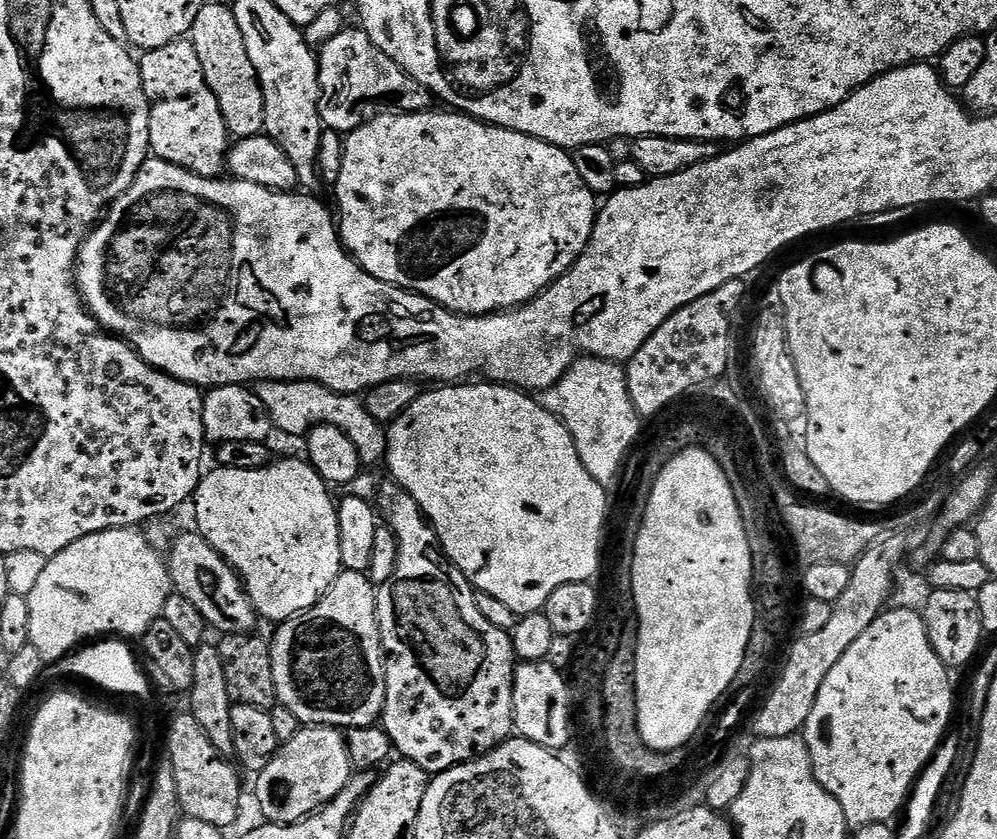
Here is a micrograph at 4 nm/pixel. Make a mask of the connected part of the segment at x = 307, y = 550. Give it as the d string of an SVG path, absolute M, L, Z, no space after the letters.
M307 459L300 460L280 460L268 464L264 468L258 470L238 470L237 468L213 467L212 473L209 471L207 475L201 479L199 486L196 488L194 497L194 505L196 504L196 524L195 531L203 536L204 541L223 558L229 566L231 566L241 580L244 582L244 588L248 592L248 597L252 599L252 604L256 607L257 613L261 617L264 616L268 620L276 620L275 622L283 622L292 619L293 616L307 612L313 608L315 604L321 600L329 590L332 589L332 583L338 579L344 568L342 562L342 542L340 541L340 527L338 526L338 504L330 493L329 485L324 483L322 477L317 474L308 463Z

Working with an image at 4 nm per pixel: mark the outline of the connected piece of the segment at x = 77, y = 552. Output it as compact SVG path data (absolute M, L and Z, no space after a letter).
M135 527L90 534L74 542L74 546L66 546L66 550L49 560L34 551L16 551L5 557L9 591L13 595L28 597L30 644L38 650L38 654L42 654L44 661L65 659L75 649L72 647L87 636L100 638L105 634L117 634L124 638L143 637L153 622L161 619L168 597L174 592L172 577L167 563L162 556L160 560L156 553L155 546L140 532L143 531Z

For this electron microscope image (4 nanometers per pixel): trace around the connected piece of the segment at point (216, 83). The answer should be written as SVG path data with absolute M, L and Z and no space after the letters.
M205 3L194 22L190 39L198 50L206 82L214 98L218 98L229 133L236 138L261 135L264 132L264 95L260 80L256 77L254 62L250 62L246 38L242 38L235 11L229 5L227 8L224 4Z

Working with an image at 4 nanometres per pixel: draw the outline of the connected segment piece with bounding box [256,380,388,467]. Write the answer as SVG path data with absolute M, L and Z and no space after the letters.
M311 380L263 381L257 385L256 391L270 410L273 427L278 432L302 438L322 424L336 425L357 446L365 467L381 463L387 457L387 431L373 418L361 397L353 393L334 392Z

